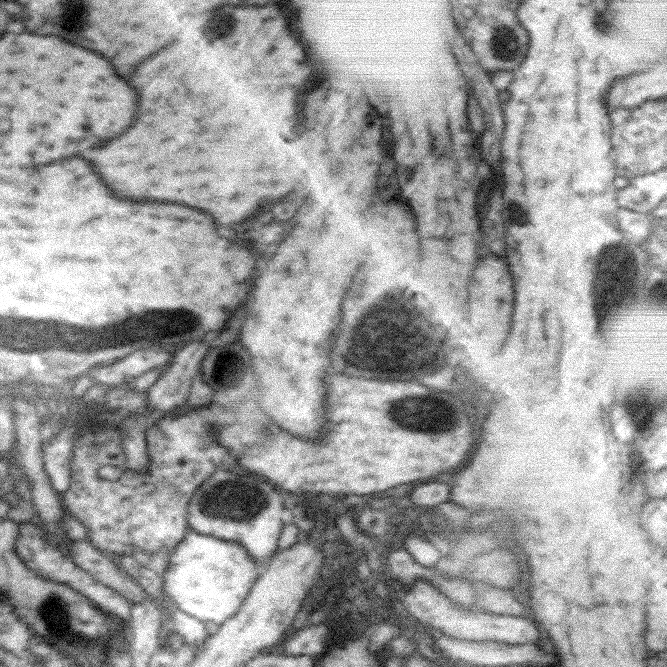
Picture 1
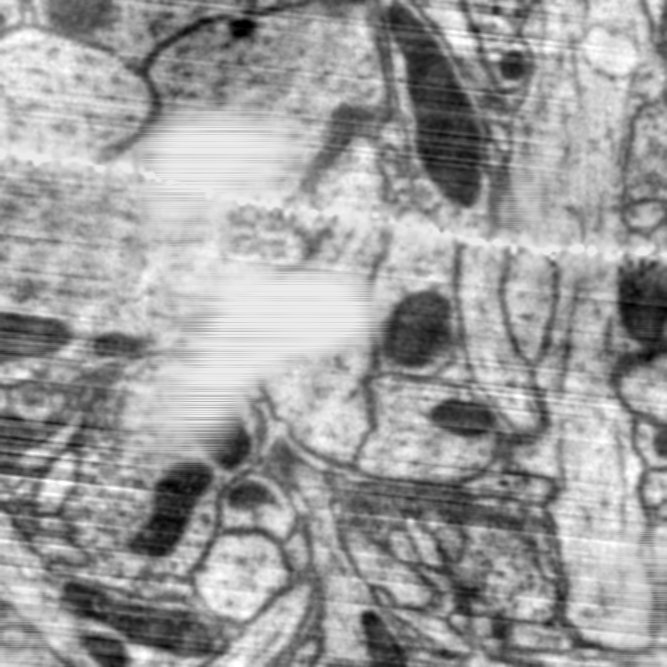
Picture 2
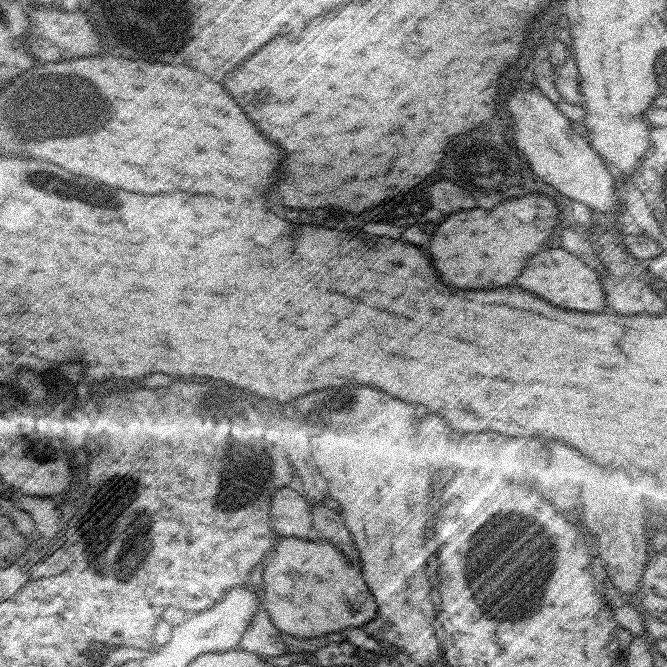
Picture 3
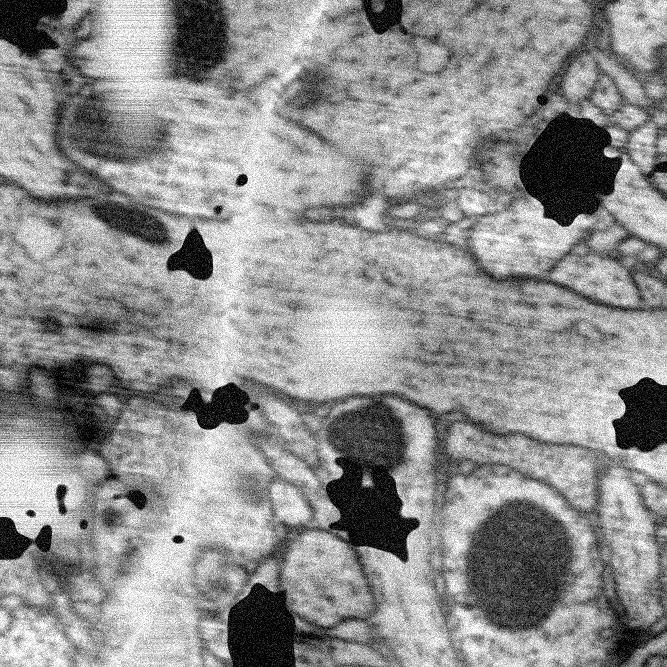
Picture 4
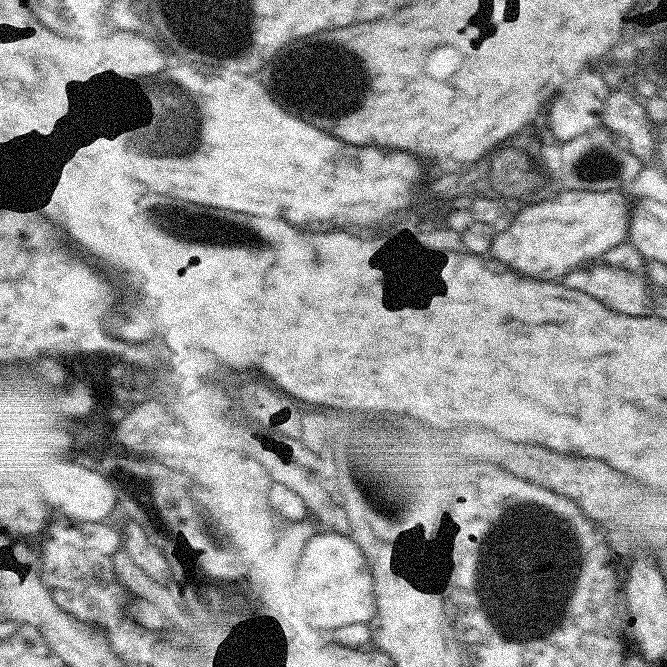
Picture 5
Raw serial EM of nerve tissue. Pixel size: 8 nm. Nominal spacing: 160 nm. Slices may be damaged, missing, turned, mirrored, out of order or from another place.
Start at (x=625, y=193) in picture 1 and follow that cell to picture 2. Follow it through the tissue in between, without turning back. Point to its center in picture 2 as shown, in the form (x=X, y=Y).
(x=647, y=216)

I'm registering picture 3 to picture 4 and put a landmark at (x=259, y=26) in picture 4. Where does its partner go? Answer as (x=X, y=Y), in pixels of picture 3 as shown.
(x=250, y=16)

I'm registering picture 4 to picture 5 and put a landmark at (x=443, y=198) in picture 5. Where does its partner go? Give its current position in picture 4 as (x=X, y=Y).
(x=449, y=198)

